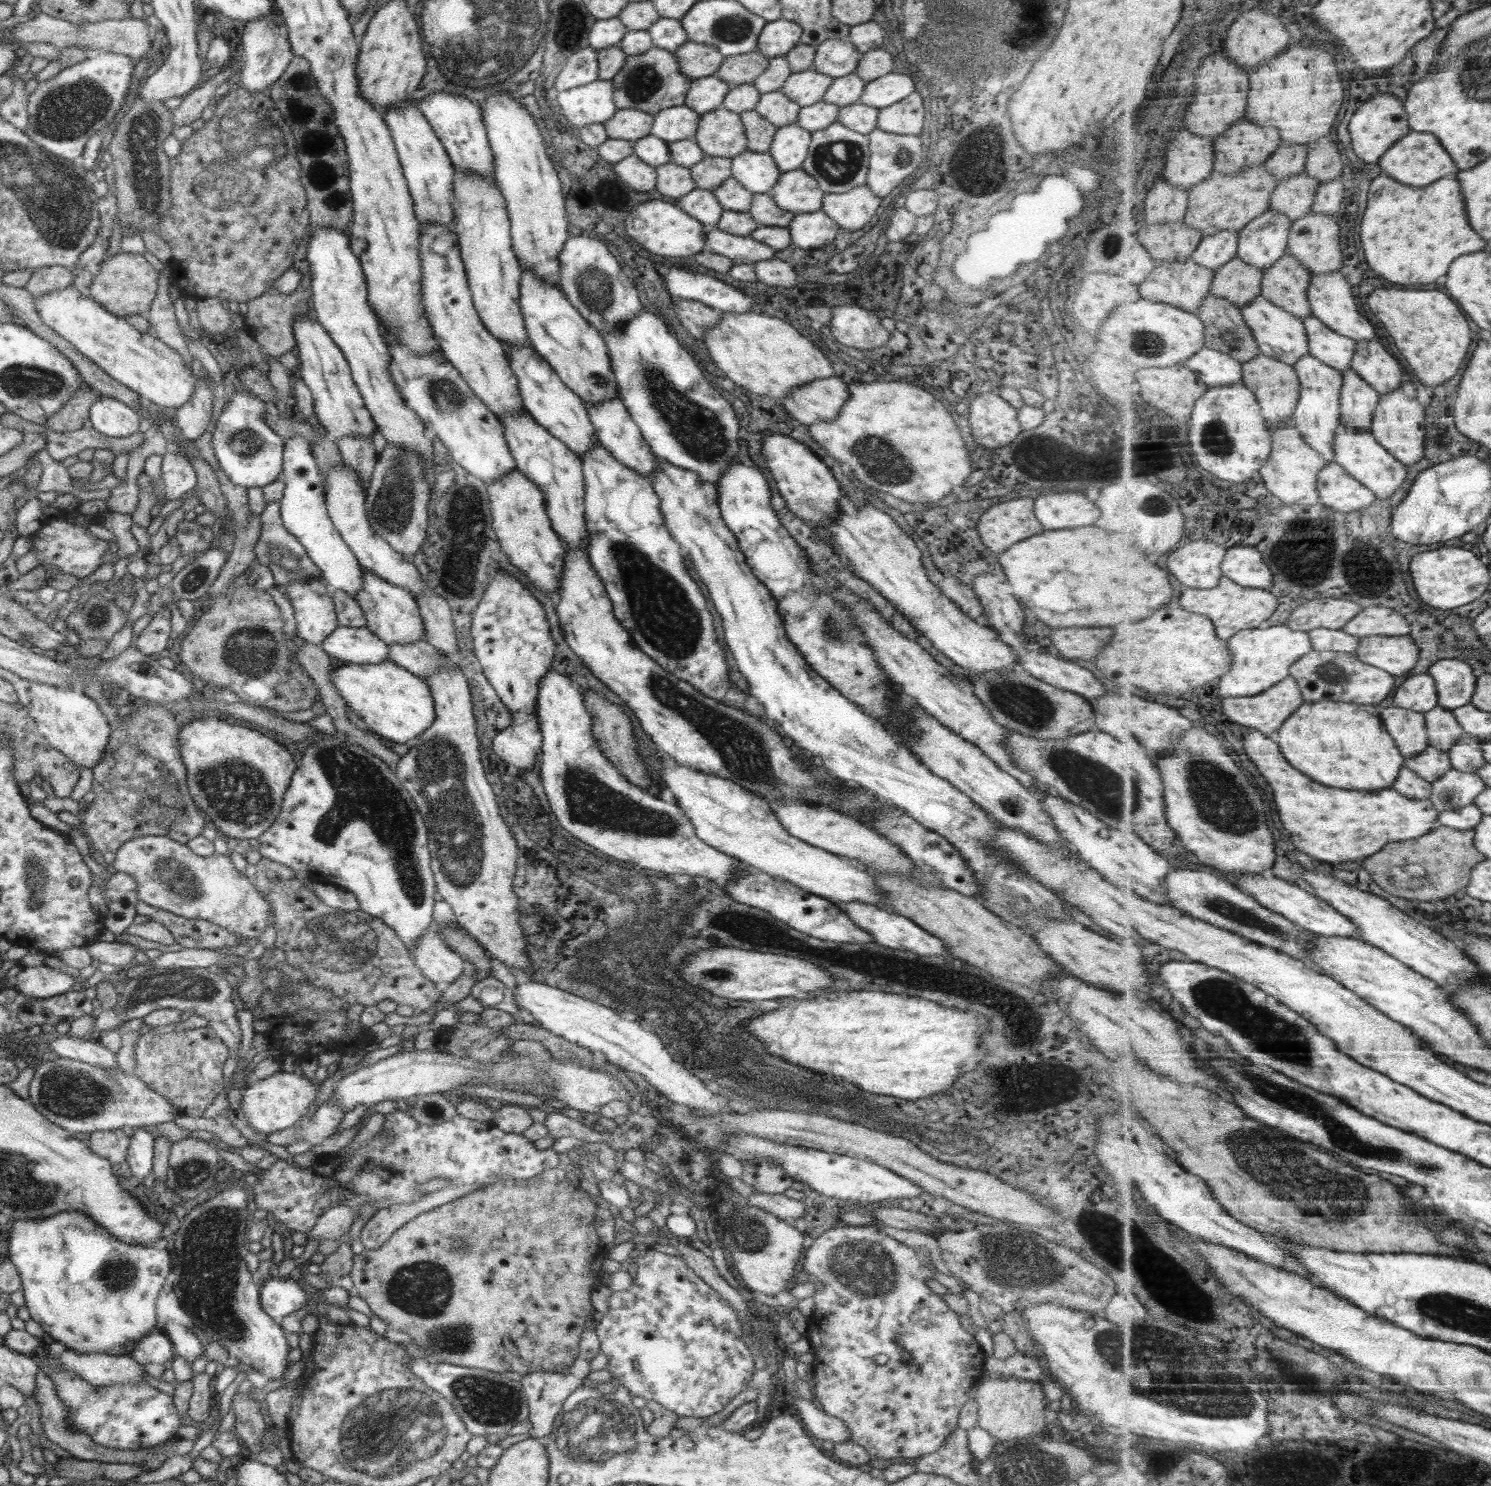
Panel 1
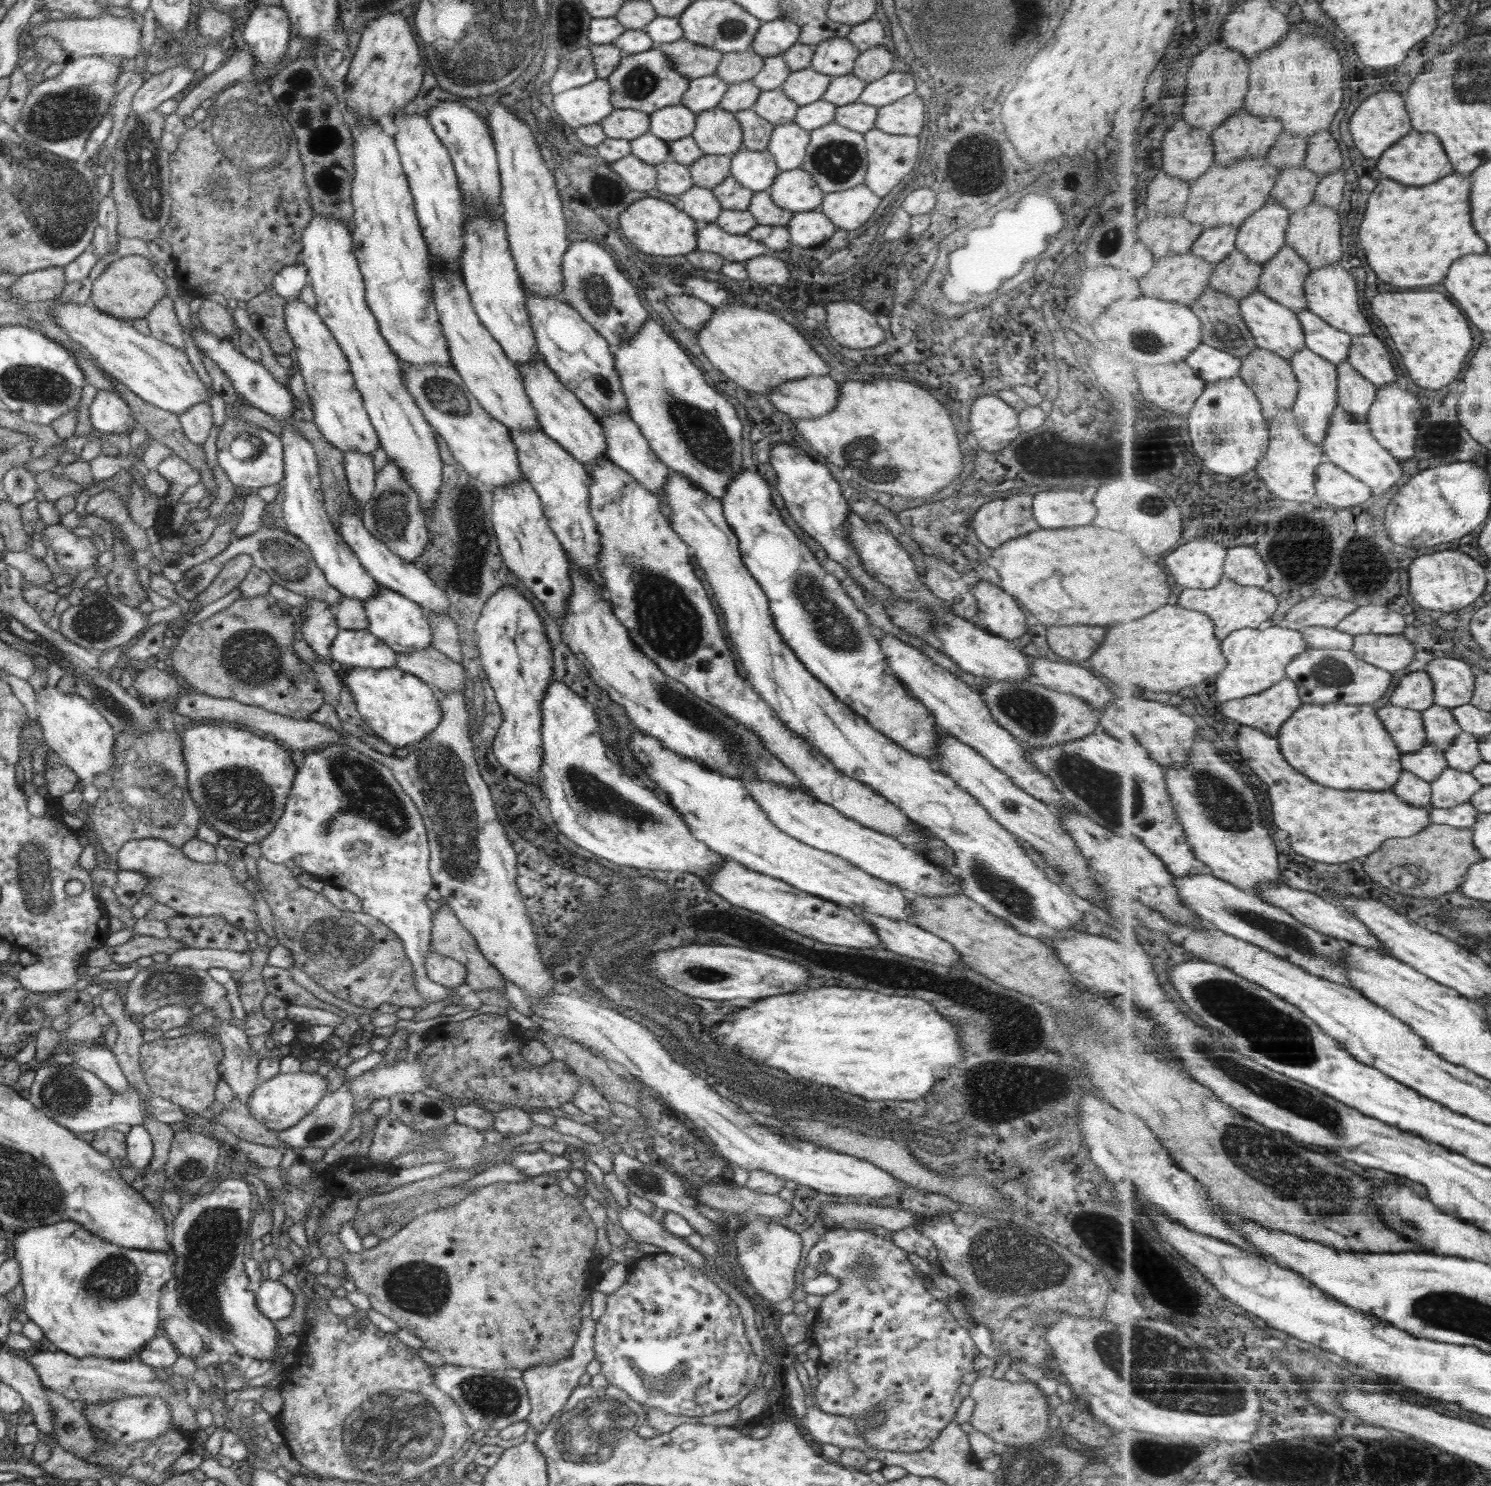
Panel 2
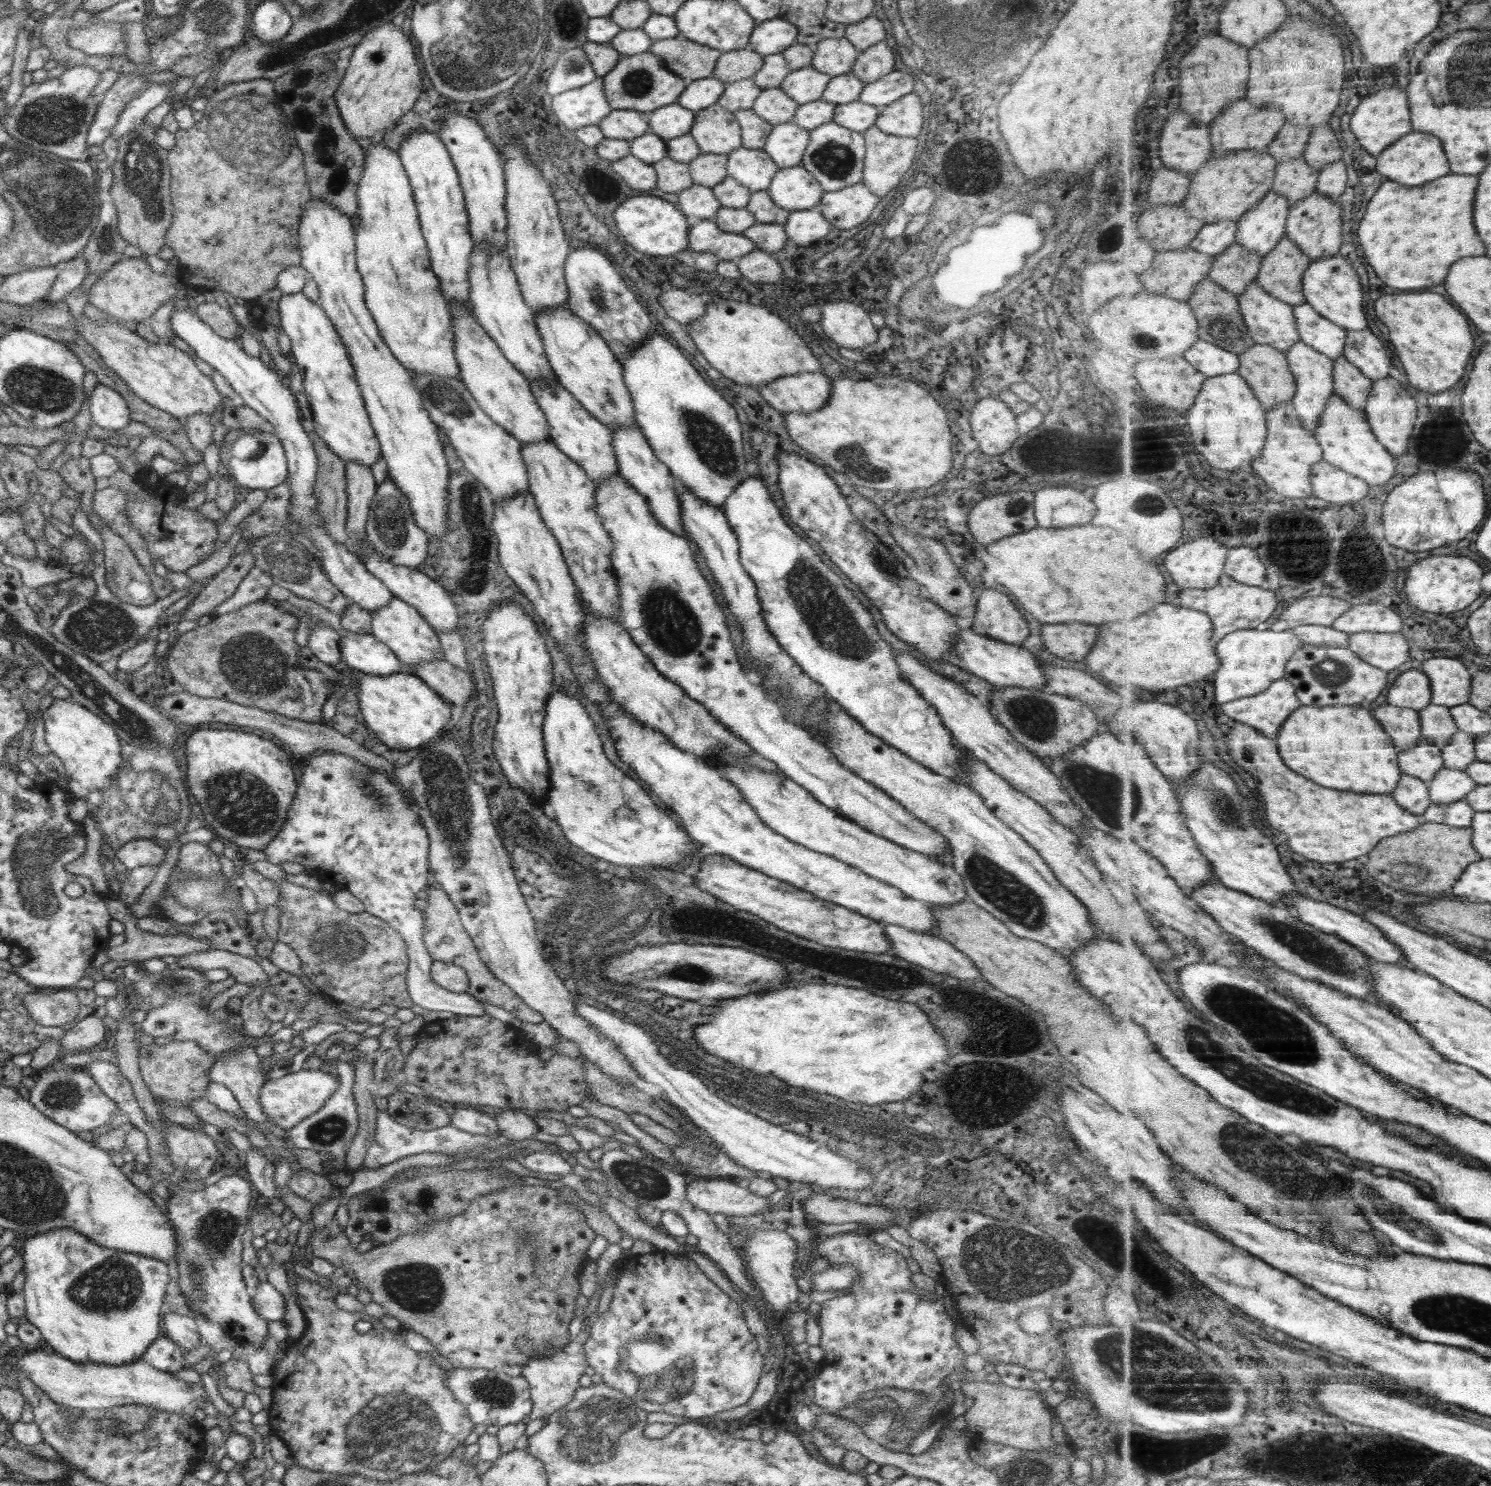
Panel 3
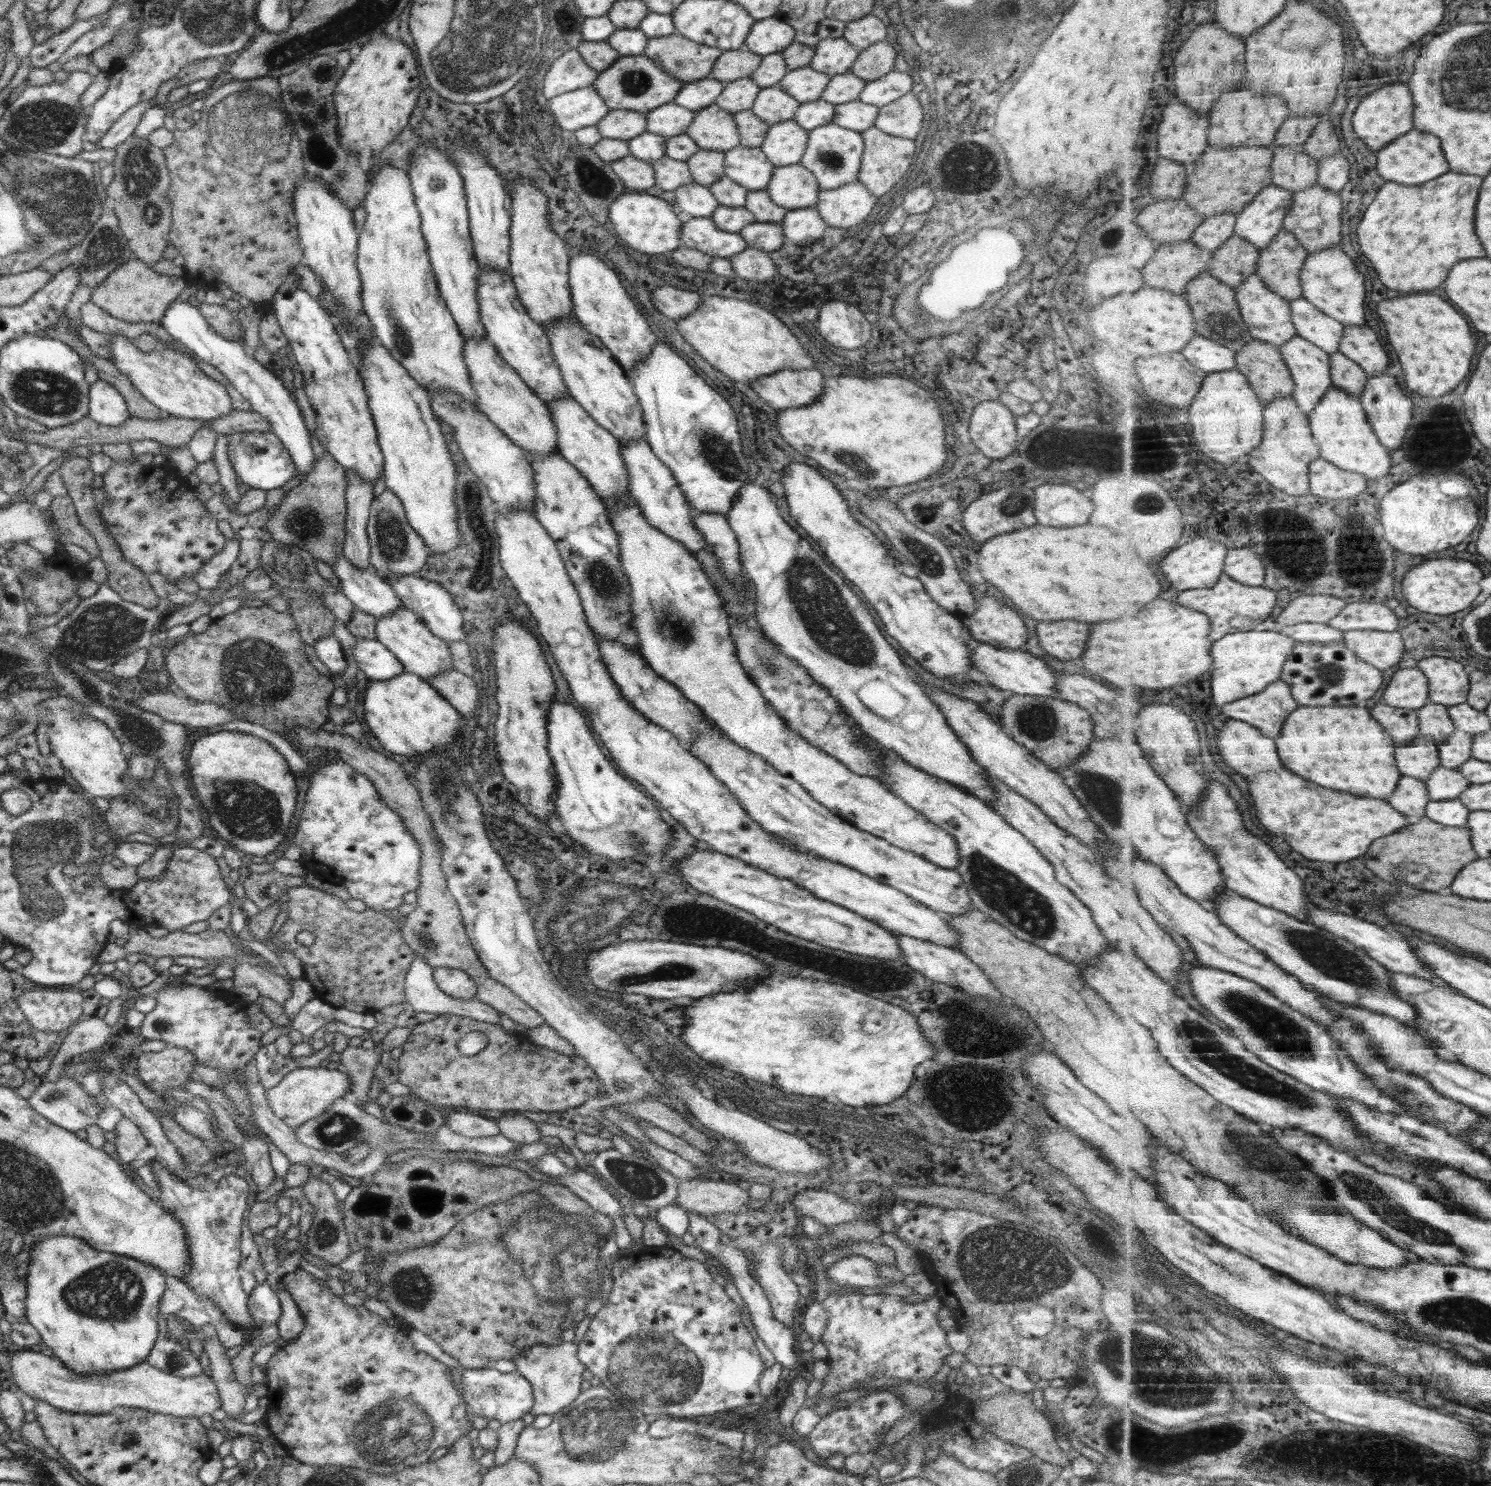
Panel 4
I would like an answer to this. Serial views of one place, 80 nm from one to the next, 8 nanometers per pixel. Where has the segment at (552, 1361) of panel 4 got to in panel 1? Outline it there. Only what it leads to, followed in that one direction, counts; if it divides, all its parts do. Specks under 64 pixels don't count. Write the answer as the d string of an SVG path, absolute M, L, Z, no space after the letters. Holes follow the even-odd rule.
M594 1328L584 1329L583 1335L579 1342L579 1353L574 1359L574 1362L566 1367L563 1371L538 1371L524 1375L521 1379L527 1405L529 1406L529 1417L527 1418L532 1423L530 1434L532 1437L542 1440L550 1434L552 1424L556 1415L564 1410L564 1401L574 1392L576 1388L583 1386L584 1378L592 1371L590 1361L599 1353L600 1341Z

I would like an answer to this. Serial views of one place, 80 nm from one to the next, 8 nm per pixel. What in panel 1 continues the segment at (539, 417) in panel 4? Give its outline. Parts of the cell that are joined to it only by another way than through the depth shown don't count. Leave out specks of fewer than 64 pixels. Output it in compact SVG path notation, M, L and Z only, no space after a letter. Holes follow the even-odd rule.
M420 222L421 295L425 317L433 328L440 352L460 372L474 394L497 417L517 414L523 407L518 381L509 365L504 344L492 336L473 305L461 250L455 233L445 224Z

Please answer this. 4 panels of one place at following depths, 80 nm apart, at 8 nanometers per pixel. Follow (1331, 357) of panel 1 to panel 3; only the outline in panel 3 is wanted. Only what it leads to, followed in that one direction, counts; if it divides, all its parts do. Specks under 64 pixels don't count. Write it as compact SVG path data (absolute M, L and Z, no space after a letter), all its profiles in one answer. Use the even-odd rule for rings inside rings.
M1312 304L1295 305L1295 315L1303 341L1331 356L1334 360L1345 356L1349 330L1320 314Z

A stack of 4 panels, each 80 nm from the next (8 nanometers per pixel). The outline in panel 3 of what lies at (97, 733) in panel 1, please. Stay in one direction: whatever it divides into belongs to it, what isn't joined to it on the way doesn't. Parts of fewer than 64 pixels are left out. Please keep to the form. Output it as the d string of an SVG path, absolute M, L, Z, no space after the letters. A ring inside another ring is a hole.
M54 698L52 705L39 715L44 719L47 748L62 761L69 778L90 790L100 790L115 778L124 760L121 757L122 744L111 724L106 724L82 705L60 698Z

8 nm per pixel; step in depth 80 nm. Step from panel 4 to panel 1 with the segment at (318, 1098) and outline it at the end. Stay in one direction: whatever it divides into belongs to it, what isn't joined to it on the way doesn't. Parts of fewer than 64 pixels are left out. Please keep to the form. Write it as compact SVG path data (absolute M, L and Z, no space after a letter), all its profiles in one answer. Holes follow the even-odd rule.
M279 1071L264 1079L254 1079L249 1086L240 1091L237 1095L244 1112L245 1119L250 1126L262 1134L270 1134L298 1124L312 1103L316 1100L317 1090L314 1083L299 1071Z

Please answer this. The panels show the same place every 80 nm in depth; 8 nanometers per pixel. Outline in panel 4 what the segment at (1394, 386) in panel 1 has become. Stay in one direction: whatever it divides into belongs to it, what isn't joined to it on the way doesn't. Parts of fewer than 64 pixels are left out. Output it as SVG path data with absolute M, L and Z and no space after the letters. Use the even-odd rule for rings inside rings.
M1347 325L1341 351L1357 360L1372 378L1386 372L1390 364L1384 344L1370 326Z

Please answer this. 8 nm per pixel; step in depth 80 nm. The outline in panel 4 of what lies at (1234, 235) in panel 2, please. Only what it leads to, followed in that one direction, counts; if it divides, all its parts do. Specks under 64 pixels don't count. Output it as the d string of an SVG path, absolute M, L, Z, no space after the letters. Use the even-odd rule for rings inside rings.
M1232 212L1216 214L1206 218L1194 233L1192 240L1204 248L1216 252L1226 241L1236 235L1237 218Z

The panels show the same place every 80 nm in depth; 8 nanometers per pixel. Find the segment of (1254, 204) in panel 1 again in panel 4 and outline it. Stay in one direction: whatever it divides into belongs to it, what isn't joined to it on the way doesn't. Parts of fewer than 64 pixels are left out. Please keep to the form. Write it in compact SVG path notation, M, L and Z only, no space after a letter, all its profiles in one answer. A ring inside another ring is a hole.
M1210 146L1208 150L1195 162L1194 166L1188 167L1188 184L1185 199L1205 218L1232 212L1240 216L1248 204L1250 204L1269 184L1274 182L1276 173L1272 166L1275 160L1275 154L1270 148L1260 148L1260 146L1240 146L1240 148L1231 146L1230 148L1220 148Z

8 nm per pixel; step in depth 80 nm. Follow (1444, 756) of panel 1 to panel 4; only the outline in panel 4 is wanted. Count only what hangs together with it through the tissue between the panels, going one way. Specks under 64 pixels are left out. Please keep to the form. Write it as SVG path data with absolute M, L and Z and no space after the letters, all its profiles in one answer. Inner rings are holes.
M1421 734L1410 744L1398 747L1397 761L1404 775L1427 781L1441 767L1440 744Z

